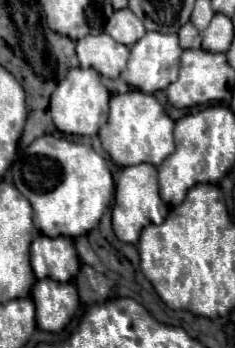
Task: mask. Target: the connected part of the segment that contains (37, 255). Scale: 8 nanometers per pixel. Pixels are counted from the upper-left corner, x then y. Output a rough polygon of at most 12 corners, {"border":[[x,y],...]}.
{"border":[[36,236],[30,262],[36,278],[74,280],[74,240]]}

